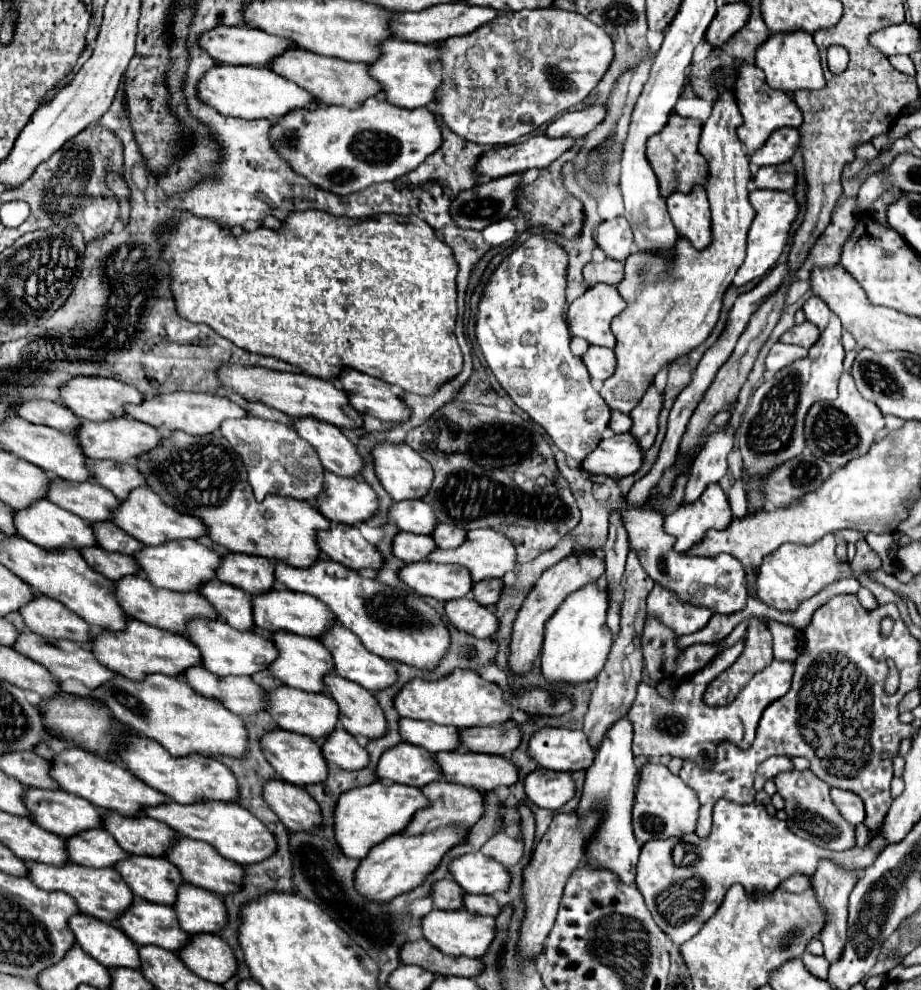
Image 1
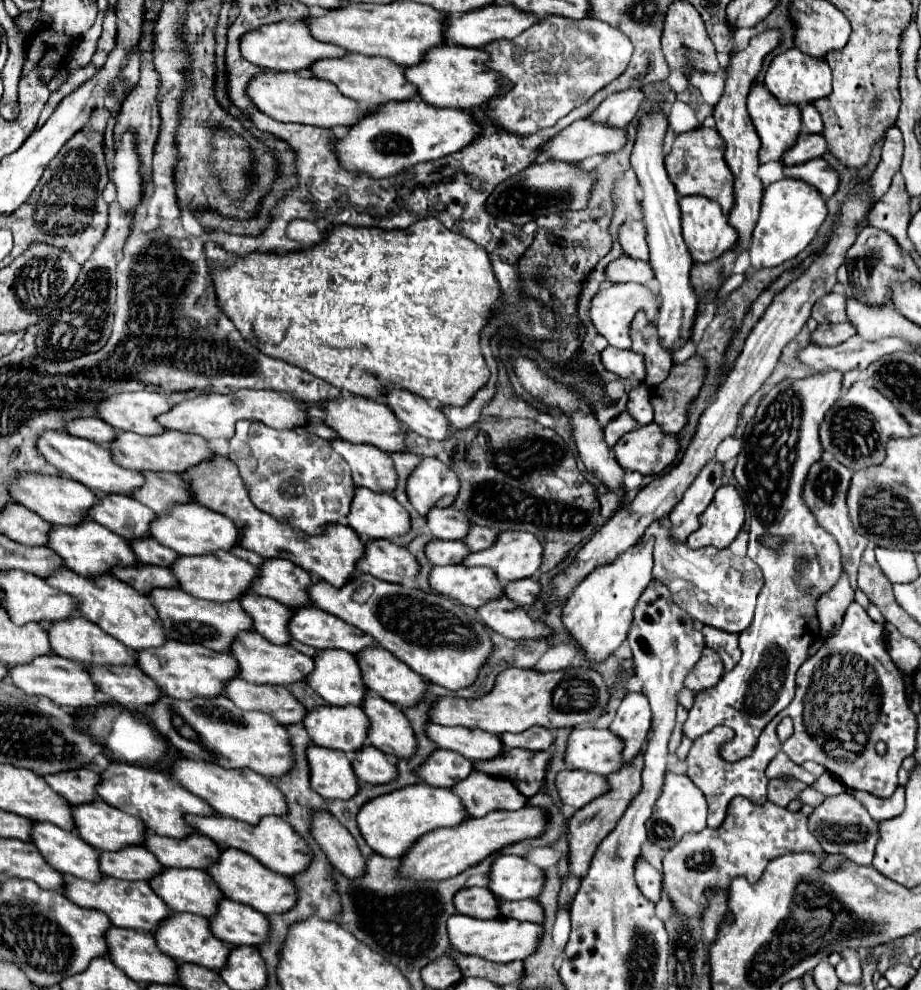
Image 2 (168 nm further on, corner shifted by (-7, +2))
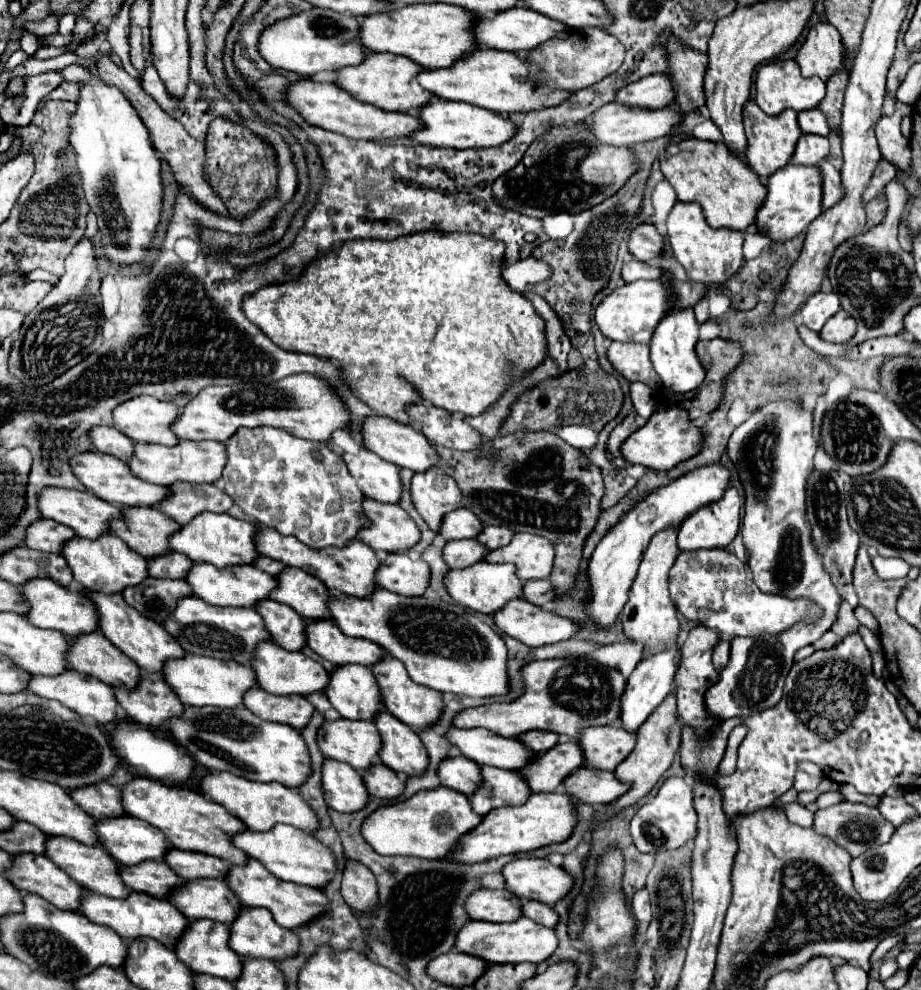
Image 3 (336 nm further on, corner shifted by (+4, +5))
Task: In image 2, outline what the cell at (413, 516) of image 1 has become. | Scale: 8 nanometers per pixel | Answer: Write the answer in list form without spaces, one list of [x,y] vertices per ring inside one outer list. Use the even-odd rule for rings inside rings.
[[[431,507],[425,521],[431,535],[445,541],[461,541],[465,531],[469,531],[469,519],[465,519],[455,507]]]

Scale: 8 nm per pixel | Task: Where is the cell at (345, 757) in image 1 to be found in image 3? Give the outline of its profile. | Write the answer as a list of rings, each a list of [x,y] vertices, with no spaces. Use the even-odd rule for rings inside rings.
[[[374,764],[374,768],[364,772],[364,784],[372,796],[382,800],[396,800],[404,792],[404,782],[384,764]]]

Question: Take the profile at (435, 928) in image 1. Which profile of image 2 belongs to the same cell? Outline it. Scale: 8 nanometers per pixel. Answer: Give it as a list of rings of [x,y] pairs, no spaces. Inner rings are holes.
[[[451,915],[447,919],[447,933],[451,947],[457,949],[463,955],[477,955],[495,963],[509,963],[509,961],[523,961],[527,955],[531,955],[539,939],[543,935],[543,927],[537,923],[523,923],[511,917],[497,917],[497,919],[475,919],[467,915]]]

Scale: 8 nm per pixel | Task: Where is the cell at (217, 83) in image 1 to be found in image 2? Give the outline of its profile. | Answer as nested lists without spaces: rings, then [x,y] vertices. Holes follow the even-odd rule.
[[[283,71],[259,73],[251,77],[245,93],[261,113],[277,121],[293,121],[329,129],[335,125],[349,127],[357,119],[361,119],[361,115],[367,113],[367,109],[361,109],[361,105],[357,105],[353,99],[341,95],[333,83],[315,77],[299,77],[297,73],[283,73]]]

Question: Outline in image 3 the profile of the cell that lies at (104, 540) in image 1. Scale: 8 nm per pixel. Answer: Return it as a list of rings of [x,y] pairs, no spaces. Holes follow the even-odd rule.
[[[170,552],[166,556],[152,558],[148,560],[148,564],[152,578],[172,578],[172,580],[184,580],[184,576],[192,568],[192,562],[180,552]]]

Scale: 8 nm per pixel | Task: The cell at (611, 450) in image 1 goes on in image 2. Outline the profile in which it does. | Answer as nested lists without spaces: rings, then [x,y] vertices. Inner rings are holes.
[[[655,423],[629,431],[613,447],[619,465],[625,471],[637,471],[641,475],[661,473],[673,463],[677,449],[677,439],[661,433]]]

